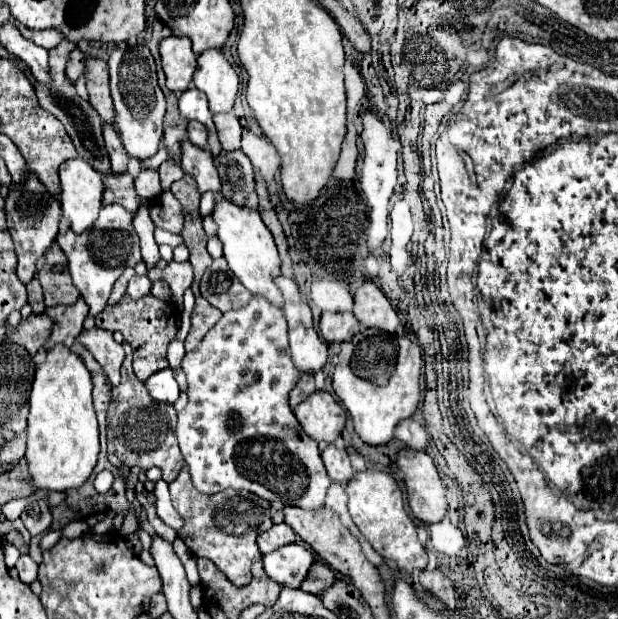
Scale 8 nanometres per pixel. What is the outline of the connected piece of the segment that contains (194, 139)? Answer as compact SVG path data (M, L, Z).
M191 121L189 127L187 127L187 131L189 131L189 141L193 145L197 145L201 149L207 149L207 137L209 137L209 133L207 133L207 127L203 123Z

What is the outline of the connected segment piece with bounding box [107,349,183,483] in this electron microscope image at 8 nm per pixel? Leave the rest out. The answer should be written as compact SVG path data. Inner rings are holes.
M127 351L127 357L121 367L121 381L117 387L111 389L109 399L109 411L107 411L107 443L109 453L117 455L127 467L159 467L163 471L163 479L167 483L175 481L181 467L183 467L183 455L177 445L175 437L175 423L177 423L177 411L173 403L155 403L147 393L143 383L135 377L131 367L133 353Z

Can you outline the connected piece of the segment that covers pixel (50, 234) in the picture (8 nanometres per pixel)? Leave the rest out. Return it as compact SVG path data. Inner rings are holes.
M33 173L27 175L25 185L11 185L9 191L11 193L5 201L7 227L11 231L11 237L13 237L13 243L15 243L15 253L17 253L17 259L19 259L17 275L19 275L21 283L27 285L33 279L41 257L47 253L47 249L55 241L55 235L59 231L61 205L59 205L59 199L49 197L45 187L37 181L37 177Z

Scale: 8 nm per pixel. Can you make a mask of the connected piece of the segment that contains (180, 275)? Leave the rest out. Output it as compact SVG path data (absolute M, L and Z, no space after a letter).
M189 261L169 263L165 269L151 269L147 275L151 281L165 281L173 295L171 303L177 305L177 309L183 309L183 293L193 283L193 267Z

